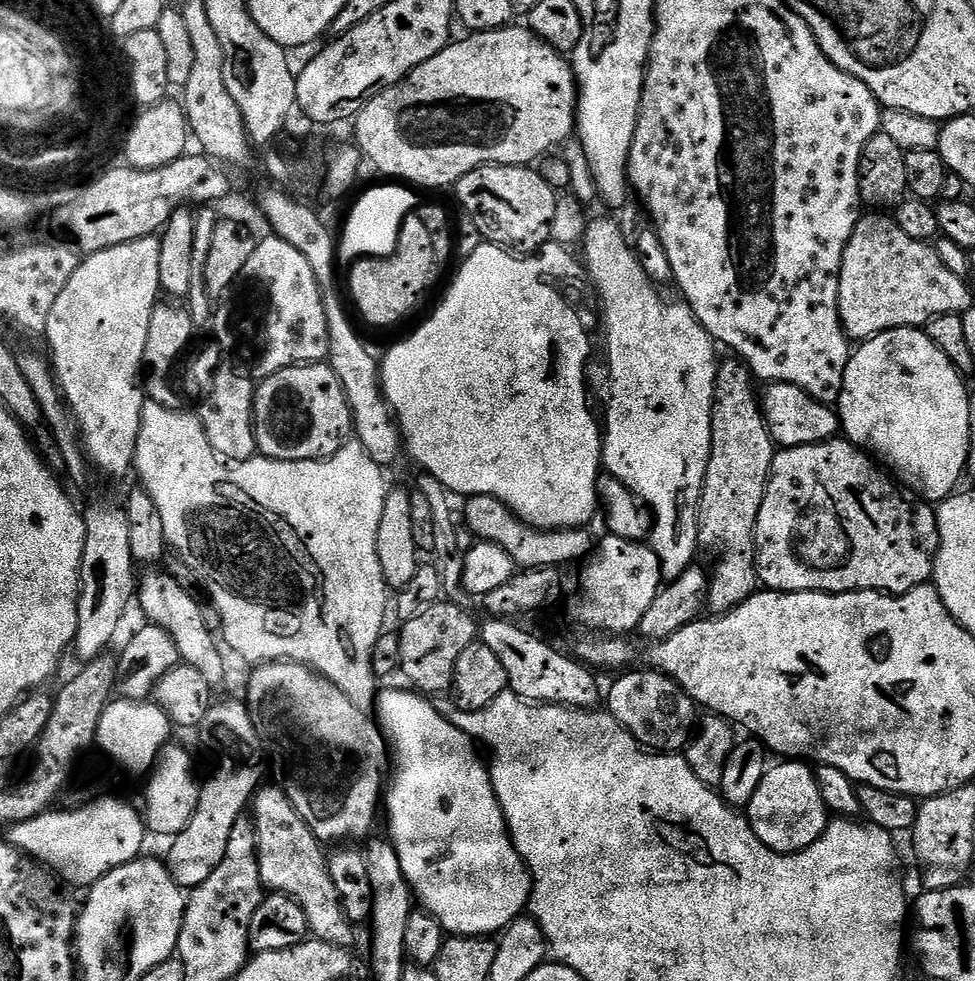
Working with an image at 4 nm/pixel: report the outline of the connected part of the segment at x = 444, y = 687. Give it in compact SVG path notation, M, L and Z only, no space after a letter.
M441 600L418 617L403 621L399 629L402 642L401 675L410 680L415 689L424 694L446 692L451 689L453 670L458 657L468 646L477 641L477 620L465 608Z

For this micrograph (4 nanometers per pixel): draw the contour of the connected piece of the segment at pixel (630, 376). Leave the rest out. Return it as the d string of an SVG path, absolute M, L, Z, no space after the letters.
M593 219L584 231L582 249L584 248L583 263L588 268L588 276L600 295L600 308L604 311L604 364L600 364L591 373L590 380L594 385L594 396L604 400L604 416L602 412L602 468L605 473L618 479L628 487L632 495L639 498L643 503L648 503L650 515L653 519L650 533L650 546L658 554L660 563L660 575L665 581L676 580L686 569L693 567L692 560L698 553L698 541L700 538L699 523L694 522L700 506L700 491L706 478L706 466L710 458L710 442L712 441L712 395L714 394L714 382L716 381L716 369L718 367L717 345L714 343L710 333L698 322L698 318L692 315L687 304L679 299L667 300L661 289L646 274L646 270L640 264L635 251L624 241L620 228L612 220Z

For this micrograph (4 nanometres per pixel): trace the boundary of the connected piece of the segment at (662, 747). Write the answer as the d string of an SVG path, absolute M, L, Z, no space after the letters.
M628 672L620 676L612 684L612 689L606 692L606 710L612 715L613 721L620 724L635 739L637 744L653 753L679 753L687 749L688 741L692 738L694 725L698 720L698 708L691 698L678 686L676 680L671 680L662 672Z

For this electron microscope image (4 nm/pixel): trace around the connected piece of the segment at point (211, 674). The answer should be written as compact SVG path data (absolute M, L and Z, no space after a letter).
M148 570L138 580L138 604L143 619L154 626L162 626L170 638L174 638L174 646L178 646L181 661L189 664L211 686L218 686L224 680L224 656L220 653L221 645L217 637L206 626L204 608L199 604L174 577L168 572Z

